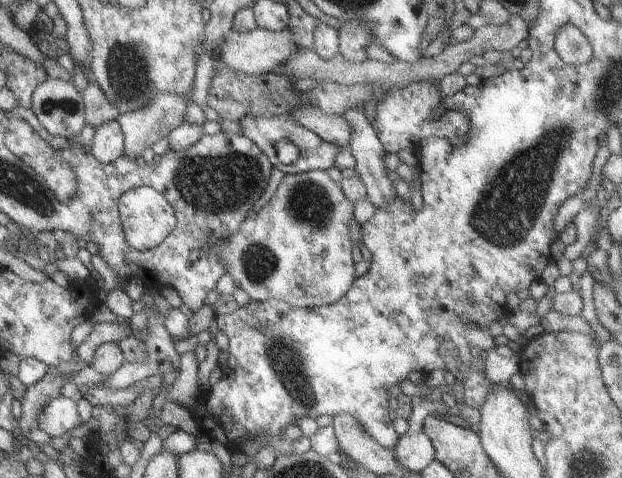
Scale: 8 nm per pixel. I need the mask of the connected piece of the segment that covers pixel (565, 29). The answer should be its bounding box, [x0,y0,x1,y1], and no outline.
[553,23,591,66]

